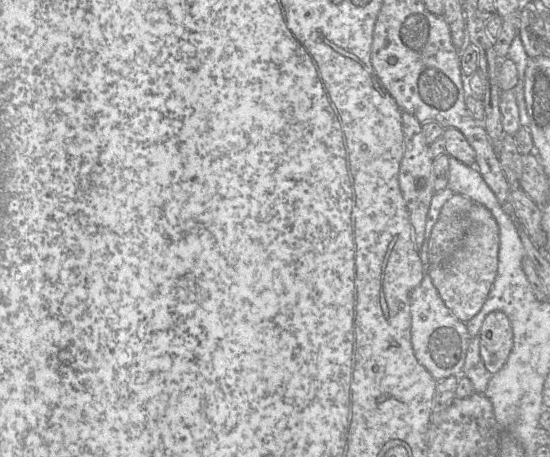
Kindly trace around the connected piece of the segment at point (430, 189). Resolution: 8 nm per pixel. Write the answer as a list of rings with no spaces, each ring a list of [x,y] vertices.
[[[406,111],[401,112],[401,119],[404,134],[404,153],[400,163],[398,180],[411,223],[413,240],[420,255],[420,249],[425,236],[427,213],[435,194],[432,168],[433,158],[430,154],[430,145],[426,143],[423,136],[422,124],[412,114]]]

